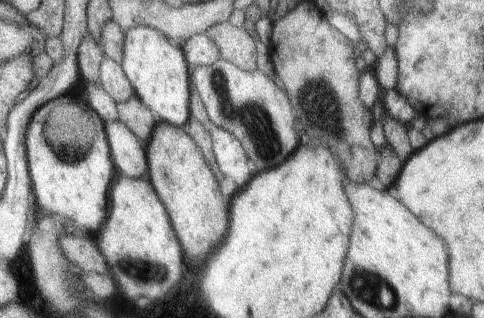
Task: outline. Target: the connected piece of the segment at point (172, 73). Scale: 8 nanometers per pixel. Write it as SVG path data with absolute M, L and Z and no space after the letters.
M137 26L127 32L127 48L125 48L125 62L123 68L129 76L129 80L135 86L137 98L153 112L157 112L159 122L173 124L177 128L185 126L191 118L187 112L187 102L189 102L189 84L187 80L187 68L185 64L183 48L171 46L165 36L159 30L153 30L149 26Z

